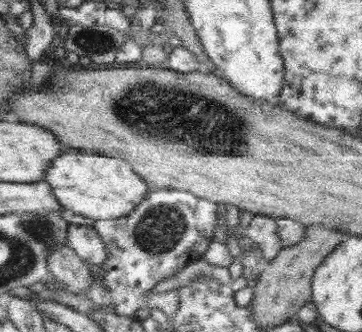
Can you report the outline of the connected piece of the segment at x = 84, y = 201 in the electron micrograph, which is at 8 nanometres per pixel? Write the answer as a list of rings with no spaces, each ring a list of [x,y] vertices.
[[[65,147],[64,153],[52,162],[46,178],[70,214],[81,214],[95,221],[119,219],[131,215],[147,200],[153,188],[141,174],[133,170],[127,160],[85,152]]]

